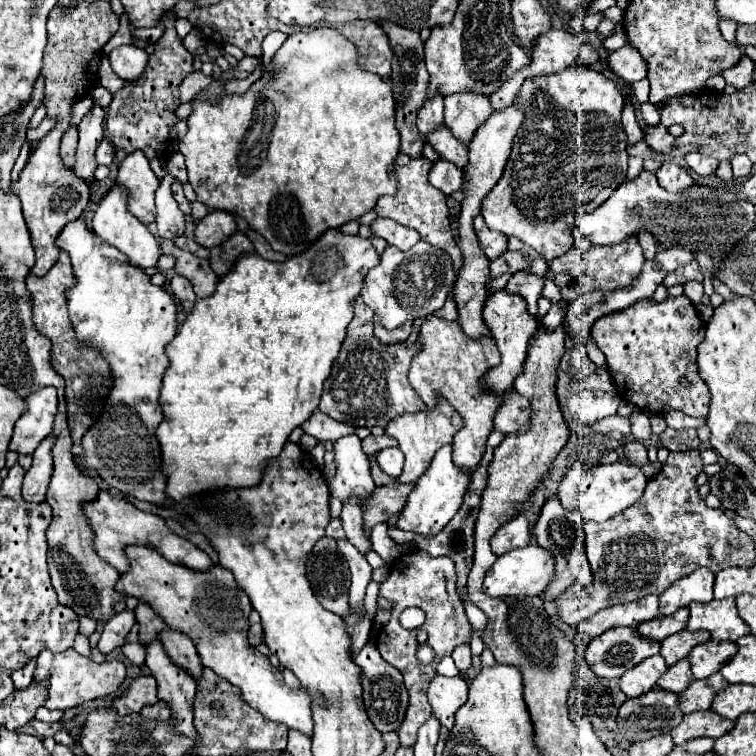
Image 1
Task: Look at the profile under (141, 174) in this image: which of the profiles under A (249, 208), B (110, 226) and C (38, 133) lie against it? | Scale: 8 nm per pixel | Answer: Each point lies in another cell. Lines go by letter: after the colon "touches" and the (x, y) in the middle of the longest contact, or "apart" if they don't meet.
A: apart
B: touches (128, 206)
C: apart

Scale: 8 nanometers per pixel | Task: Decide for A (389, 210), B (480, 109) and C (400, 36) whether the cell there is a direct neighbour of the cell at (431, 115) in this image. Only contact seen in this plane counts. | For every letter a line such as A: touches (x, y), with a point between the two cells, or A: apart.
A: apart
B: touches (443, 110)
C: touches (416, 118)

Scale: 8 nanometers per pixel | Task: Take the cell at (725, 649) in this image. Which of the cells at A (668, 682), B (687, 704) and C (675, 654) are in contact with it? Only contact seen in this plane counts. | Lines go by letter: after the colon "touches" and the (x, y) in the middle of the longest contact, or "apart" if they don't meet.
A: touches (690, 668)
B: touches (707, 677)
C: touches (696, 646)

